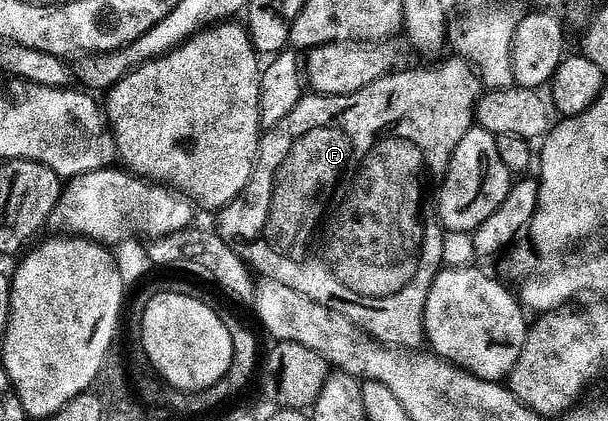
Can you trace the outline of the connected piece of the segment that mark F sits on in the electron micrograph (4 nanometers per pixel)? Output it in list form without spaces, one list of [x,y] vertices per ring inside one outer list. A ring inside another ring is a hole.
[[[453,57],[447,63],[442,63],[439,67],[418,67],[415,71],[406,71],[407,69],[399,69],[392,75],[385,75],[380,81],[376,81],[372,85],[368,85],[364,89],[360,89],[351,95],[320,95],[317,93],[307,94],[296,105],[296,109],[292,109],[292,113],[288,113],[288,117],[284,117],[284,121],[280,121],[280,125],[269,128],[263,134],[262,146],[258,157],[258,168],[254,170],[254,179],[248,185],[248,189],[244,192],[235,203],[230,203],[227,207],[223,207],[220,212],[222,218],[222,227],[220,226],[220,234],[227,243],[233,245],[238,254],[246,261],[247,264],[255,272],[259,271],[259,276],[265,279],[274,279],[280,285],[288,285],[288,289],[296,289],[296,293],[304,293],[304,297],[308,297],[312,301],[316,301],[320,305],[324,305],[328,309],[332,309],[336,313],[340,313],[344,317],[348,317],[348,321],[352,321],[362,331],[367,331],[377,343],[384,344],[385,347],[391,348],[399,353],[414,353],[419,350],[418,347],[423,346],[426,339],[426,302],[428,301],[428,293],[432,289],[434,279],[438,276],[438,272],[443,270],[444,262],[442,258],[446,255],[446,238],[447,232],[441,223],[435,221],[436,215],[433,210],[426,211],[426,206],[431,206],[432,201],[437,200],[439,185],[444,181],[444,177],[448,173],[448,165],[452,161],[452,153],[456,153],[456,145],[460,145],[460,141],[464,141],[464,133],[468,133],[470,128],[475,126],[475,115],[478,109],[478,103],[484,94],[482,85],[482,77],[476,70],[476,67],[469,59],[463,57]]]

